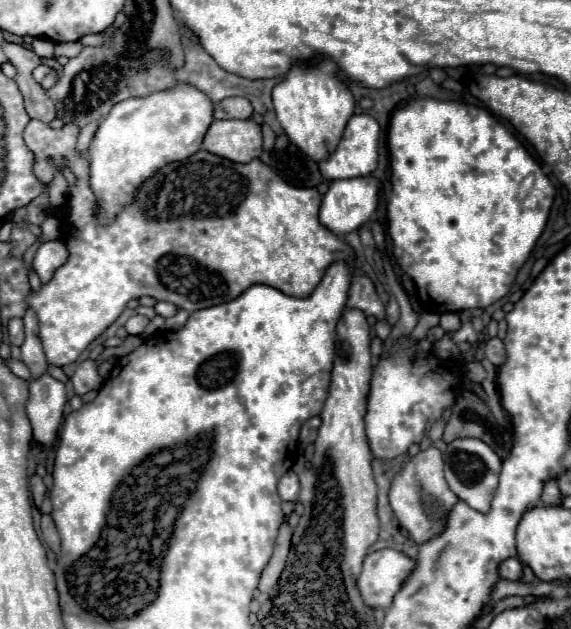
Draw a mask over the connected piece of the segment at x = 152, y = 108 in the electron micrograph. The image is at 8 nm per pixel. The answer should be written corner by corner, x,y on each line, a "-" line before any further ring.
174,87
172,91
160,91
160,95
148,95
144,99
126,99
116,103
110,113
98,125
92,143
88,147
88,167
90,167
90,189
96,197
96,221
108,225
116,215
134,201
140,185
152,179
162,167
174,161
182,161
194,155
202,147
204,131
208,131
212,119
212,101
200,95
196,87

